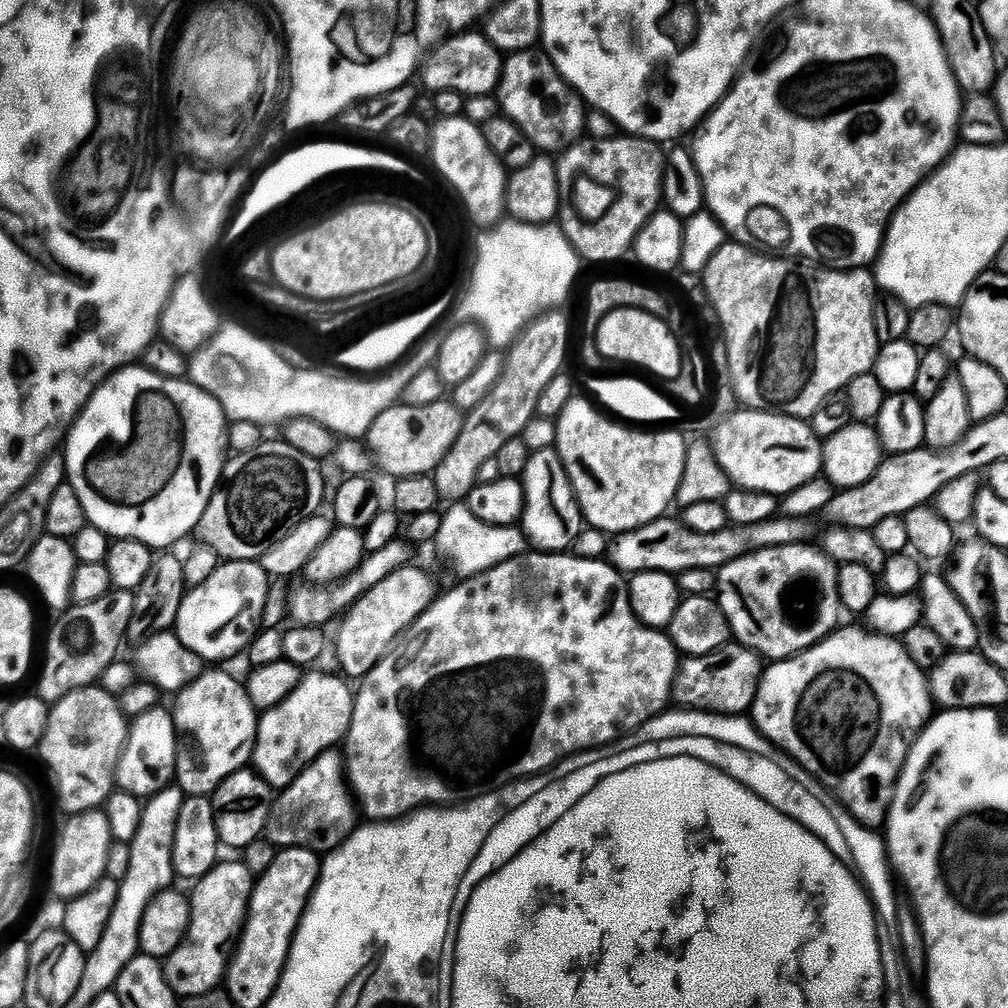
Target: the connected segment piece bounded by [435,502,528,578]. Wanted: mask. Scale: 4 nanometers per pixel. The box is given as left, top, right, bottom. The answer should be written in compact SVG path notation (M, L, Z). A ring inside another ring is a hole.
M462 502L453 503L449 508L447 514L441 517L435 541L443 555L452 555L461 577L467 578L492 569L527 549L527 537L519 527L484 523Z

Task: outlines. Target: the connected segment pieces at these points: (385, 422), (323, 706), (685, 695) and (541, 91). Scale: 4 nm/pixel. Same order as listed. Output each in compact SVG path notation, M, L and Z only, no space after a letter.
M444 398L430 406L401 403L378 414L374 426L370 426L366 444L379 471L397 478L426 476L434 473L446 458L463 429L464 421L460 409Z
M316 670L309 671L309 676L307 673L301 679L299 686L281 704L267 709L259 717L256 725L256 749L252 751L254 768L273 790L283 790L294 783L296 777L300 775L301 769L311 764L320 754L331 749L334 744L332 739L339 732L340 735L347 733L352 724L354 692L353 689L348 689L349 681L339 675L337 675L338 677L327 676L324 672L314 671Z
M729 642L705 656L690 656L679 661L676 680L672 684L672 700L680 703L677 705L684 710L740 716L755 702L761 675L761 657L739 642Z
M536 50L511 53L503 61L498 97L503 115L523 130L537 149L553 154L585 135L586 104L579 92L561 76L547 55Z

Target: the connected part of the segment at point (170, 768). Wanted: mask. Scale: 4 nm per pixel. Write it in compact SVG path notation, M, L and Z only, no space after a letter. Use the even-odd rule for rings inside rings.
M149 707L131 721L128 729L128 743L116 767L116 784L119 791L128 792L137 798L151 798L173 783L176 775L176 753L178 733L171 711Z

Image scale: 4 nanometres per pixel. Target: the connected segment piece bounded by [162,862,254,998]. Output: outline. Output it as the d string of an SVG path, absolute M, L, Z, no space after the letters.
M244 862L217 863L195 881L193 888L196 889L190 893L191 916L187 935L162 964L164 976L177 997L201 996L221 987L230 963L230 945L244 927L253 887L254 875Z

